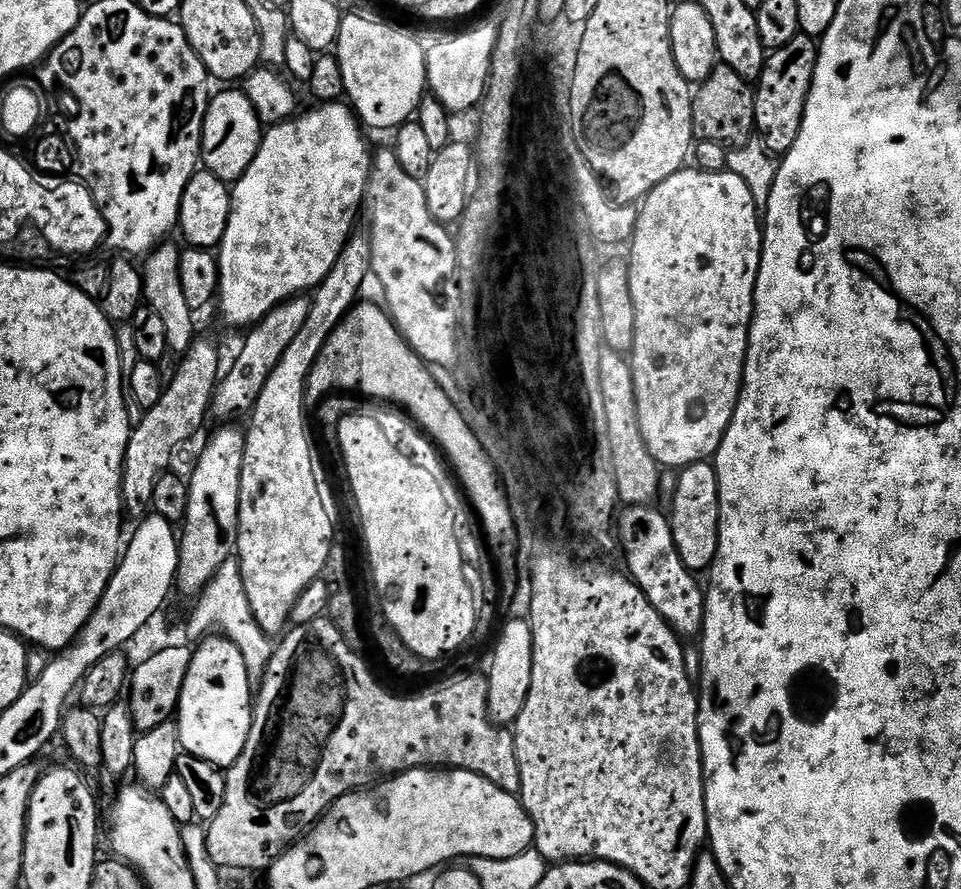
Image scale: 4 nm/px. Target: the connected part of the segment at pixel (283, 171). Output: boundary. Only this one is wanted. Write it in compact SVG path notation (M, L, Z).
M337 102L335 104L320 104L313 112L308 112L305 116L297 115L283 122L277 122L267 129L260 137L260 149L258 154L254 154L254 162L242 174L242 178L231 185L232 209L230 218L226 222L226 234L218 246L218 263L220 266L220 286L218 289L218 305L220 312L224 315L224 320L228 324L233 324L236 328L251 329L263 320L264 315L270 310L274 310L279 304L286 300L299 297L309 288L315 289L330 274L334 262L338 262L338 254L342 254L344 244L348 237L353 235L356 224L356 207L363 205L368 191L368 179L372 173L373 153L368 153L368 144L364 141L364 136L360 133L362 129L361 121L355 111L347 103Z

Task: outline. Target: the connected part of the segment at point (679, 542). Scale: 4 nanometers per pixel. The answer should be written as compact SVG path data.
M711 463L689 464L679 469L676 489L672 492L672 527L673 544L682 562L693 574L711 569L712 557L716 555L718 530L720 528L720 495L716 485L716 469Z

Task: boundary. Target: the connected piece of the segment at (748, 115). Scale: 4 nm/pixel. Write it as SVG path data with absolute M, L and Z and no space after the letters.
M717 63L714 71L695 89L692 97L692 126L700 140L713 140L725 146L736 146L747 141L753 135L756 119L754 118L754 88L730 66Z

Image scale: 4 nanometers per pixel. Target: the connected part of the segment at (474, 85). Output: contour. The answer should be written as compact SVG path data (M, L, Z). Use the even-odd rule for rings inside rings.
M484 28L481 32L460 32L457 36L444 36L427 45L427 91L435 96L449 114L468 112L477 107L488 88L488 76L492 73L492 55L498 42L496 28Z

